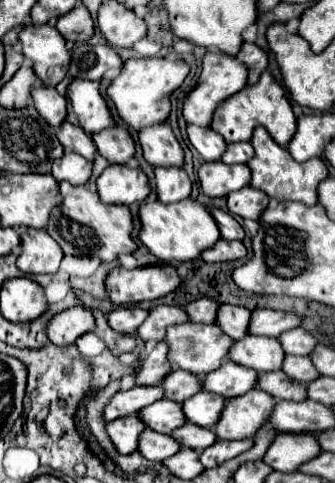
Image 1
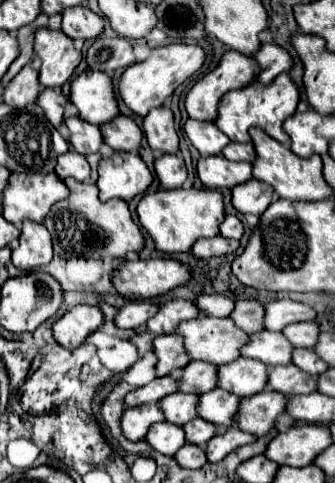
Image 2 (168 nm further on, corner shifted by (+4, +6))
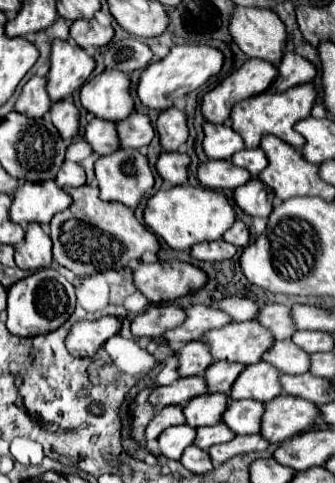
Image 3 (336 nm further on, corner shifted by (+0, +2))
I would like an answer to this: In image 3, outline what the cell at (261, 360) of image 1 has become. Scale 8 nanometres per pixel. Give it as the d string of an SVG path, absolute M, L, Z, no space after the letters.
M275 341L273 347L267 353L263 353L263 361L271 363L287 375L301 375L307 373L311 367L309 353L299 349L293 341Z

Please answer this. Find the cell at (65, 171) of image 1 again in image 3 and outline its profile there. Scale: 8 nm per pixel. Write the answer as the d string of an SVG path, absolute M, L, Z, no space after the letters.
M65 161L63 167L57 173L55 183L59 187L67 187L67 185L69 187L81 187L81 185L85 185L85 171L83 171L83 167L79 163Z

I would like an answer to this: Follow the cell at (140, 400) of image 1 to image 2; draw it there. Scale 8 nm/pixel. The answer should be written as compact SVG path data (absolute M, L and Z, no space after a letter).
M157 377L151 383L133 389L125 395L123 403L125 407L137 407L137 405L149 405L149 403L157 403L161 397L175 393L177 391L177 379L175 377Z

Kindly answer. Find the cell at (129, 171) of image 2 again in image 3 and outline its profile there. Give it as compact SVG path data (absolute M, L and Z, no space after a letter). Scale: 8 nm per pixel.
M117 149L111 155L99 157L95 161L95 177L103 201L119 201L133 209L153 187L147 157L137 149Z

